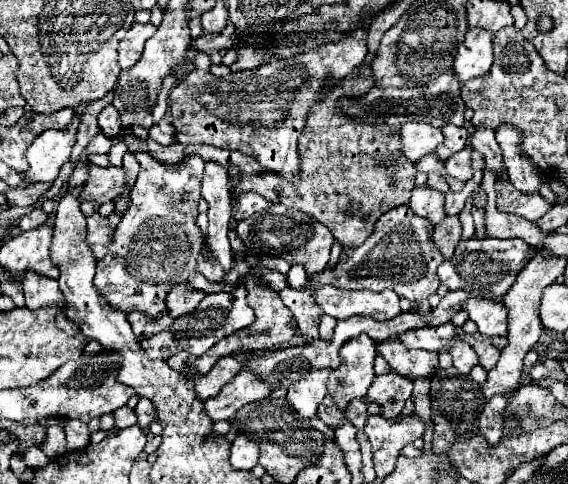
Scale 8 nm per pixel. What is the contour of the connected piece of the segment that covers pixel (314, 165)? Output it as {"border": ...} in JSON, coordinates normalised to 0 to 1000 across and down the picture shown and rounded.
{"border":[[[623,145],[616,149],[602,169],[595,169],[581,194],[553,215],[553,227],[542,236],[539,264],[532,281],[525,285],[525,310],[532,326],[528,343],[528,372],[511,384],[511,376],[496,376],[486,360],[468,360],[454,335],[447,335],[444,322],[433,322],[426,314],[408,314],[408,310],[391,310],[380,302],[356,302],[356,298],[338,298],[338,302],[285,302],[271,293],[268,285],[243,285],[232,277],[232,269],[211,273],[208,281],[197,281],[194,289],[218,289],[225,310],[236,318],[243,310],[264,314],[264,322],[292,343],[317,339],[327,322],[349,318],[359,335],[380,335],[405,351],[408,343],[419,347],[423,368],[419,380],[412,380],[415,401],[423,397],[451,397],[465,405],[479,421],[500,421],[507,430],[528,434],[553,450],[556,459],[570,463],[592,492],[592,500],[602,508],[602,517],[620,517],[630,512],[658,475],[665,450],[680,438],[690,434],[694,426],[715,421],[725,405],[729,388],[729,364],[732,347],[729,335],[717,335],[704,314],[704,285],[701,285],[701,264],[673,260],[644,260],[641,252],[616,252],[613,244],[602,244],[592,227],[592,207],[602,198],[630,198],[644,194],[658,178],[655,165],[655,145]]]}

